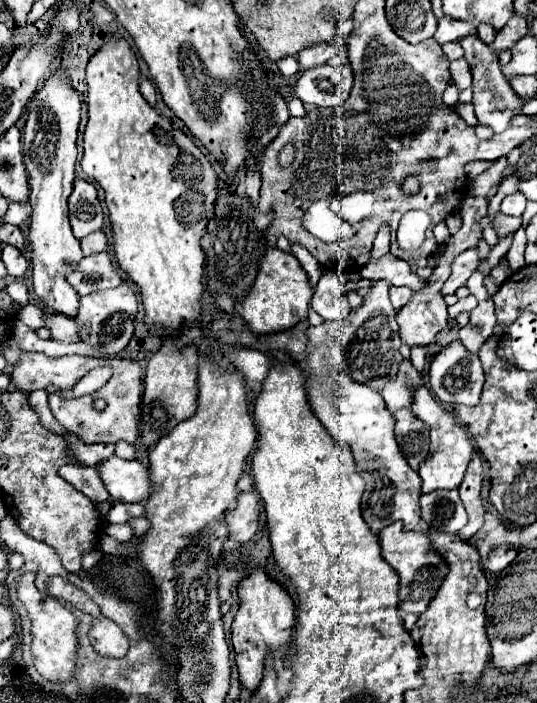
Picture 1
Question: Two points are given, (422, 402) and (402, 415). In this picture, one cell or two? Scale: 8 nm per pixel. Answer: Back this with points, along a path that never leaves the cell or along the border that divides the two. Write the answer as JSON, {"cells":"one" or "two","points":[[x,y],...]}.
{"cells":"two","points":[[410,409],[419,420],[427,424],[430,430],[429,453],[425,460],[421,462],[418,471]]}

